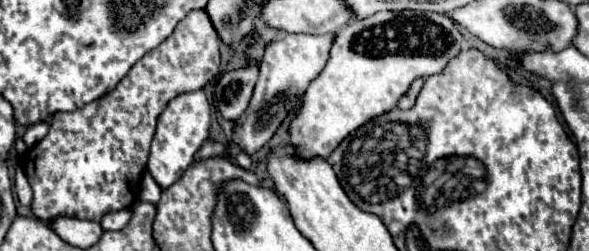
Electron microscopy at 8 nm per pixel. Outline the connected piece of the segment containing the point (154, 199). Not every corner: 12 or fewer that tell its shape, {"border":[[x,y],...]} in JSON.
{"border":[[143,172],[139,200],[159,202],[161,188]]}

